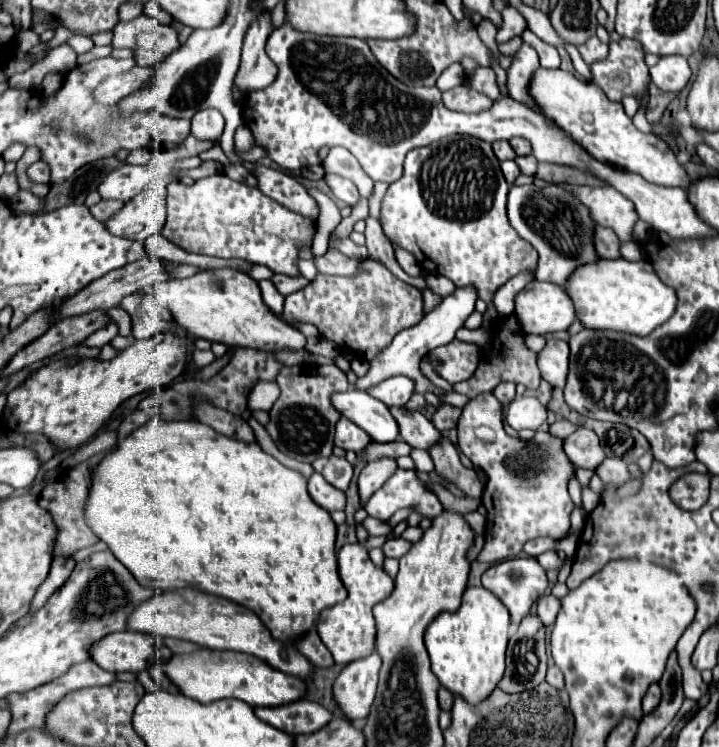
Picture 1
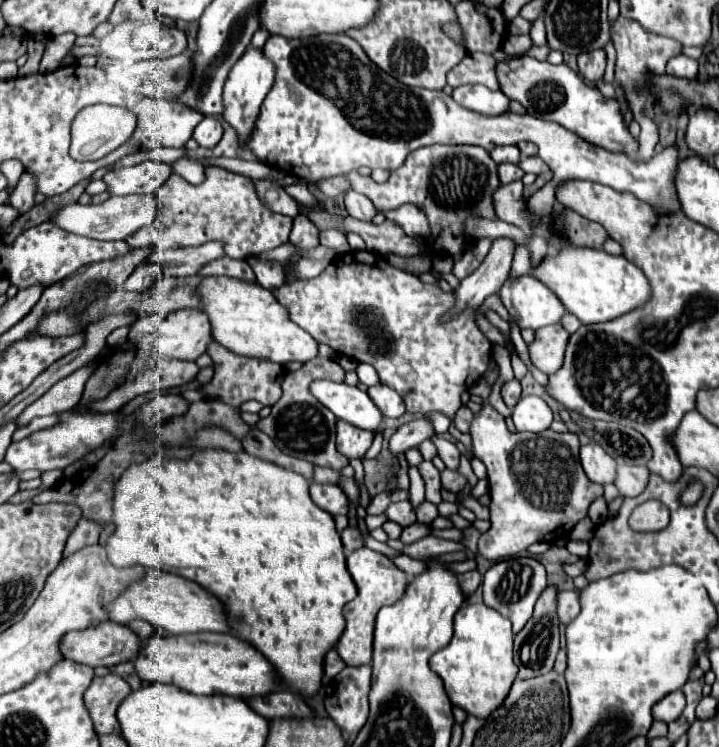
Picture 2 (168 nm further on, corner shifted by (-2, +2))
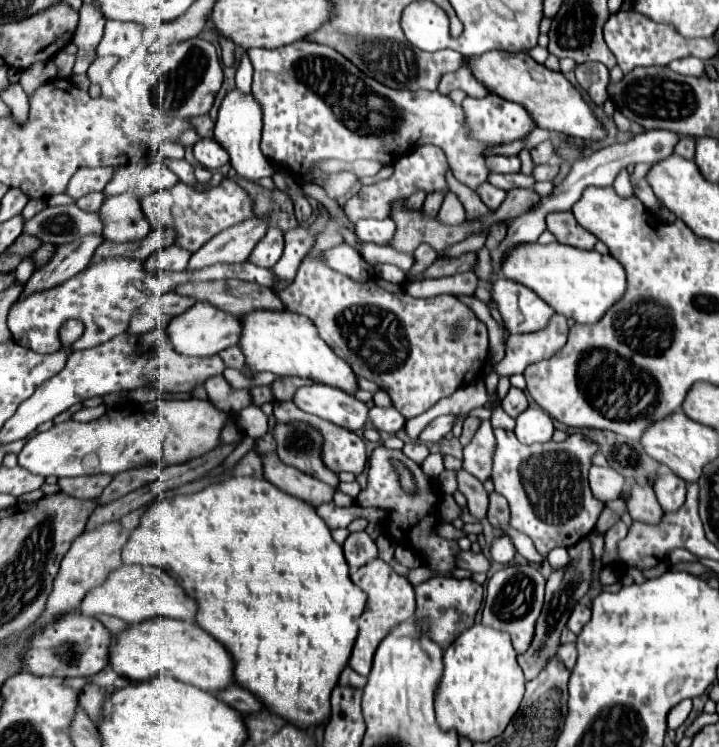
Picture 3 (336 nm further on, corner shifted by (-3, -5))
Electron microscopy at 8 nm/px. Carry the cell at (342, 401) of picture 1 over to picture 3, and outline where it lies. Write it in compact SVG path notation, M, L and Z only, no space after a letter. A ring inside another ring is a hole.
M317 383L299 387L293 395L293 403L305 413L317 415L349 431L363 429L369 413L367 405L355 399L353 395L347 395L337 387Z

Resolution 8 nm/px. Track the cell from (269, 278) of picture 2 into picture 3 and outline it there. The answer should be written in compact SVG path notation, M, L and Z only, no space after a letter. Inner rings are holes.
M269 227L269 233L255 245L249 261L259 267L273 267L283 255L283 231L279 227Z

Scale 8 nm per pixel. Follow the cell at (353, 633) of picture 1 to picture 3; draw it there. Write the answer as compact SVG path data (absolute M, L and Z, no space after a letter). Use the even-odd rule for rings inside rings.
M373 559L367 565L363 565L351 575L351 579L357 587L361 587L367 593L369 599L361 615L361 621L359 621L359 635L357 635L357 641L355 641L351 659L349 659L349 667L355 669L359 675L369 675L373 655L379 643L385 639L385 635L389 635L393 627L409 621L415 615L415 593L413 593L413 585L403 575L397 575L381 559Z

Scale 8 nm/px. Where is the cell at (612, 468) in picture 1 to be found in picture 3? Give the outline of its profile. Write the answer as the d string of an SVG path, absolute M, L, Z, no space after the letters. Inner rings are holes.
M637 483L631 489L631 493L627 495L627 507L629 507L629 515L641 523L657 525L663 517L663 509L655 497L655 491L647 485Z

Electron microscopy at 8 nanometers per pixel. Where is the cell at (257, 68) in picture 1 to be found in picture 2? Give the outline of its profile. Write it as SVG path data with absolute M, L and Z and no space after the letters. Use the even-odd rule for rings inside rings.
M250 46L244 52L244 56L236 62L236 66L232 68L232 74L228 76L228 82L224 86L224 102L228 106L228 110L224 110L224 120L236 130L238 138L244 144L248 142L248 138L252 134L256 114L260 110L262 100L266 98L266 94L270 92L270 88L274 84L274 76L276 76L276 66L272 62L268 62L262 48L254 48L254 46Z

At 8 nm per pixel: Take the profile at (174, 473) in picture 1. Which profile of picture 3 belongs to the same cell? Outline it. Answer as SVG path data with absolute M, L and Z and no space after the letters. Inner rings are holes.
M233 477L223 483L205 487L203 491L195 495L177 495L173 499L157 499L155 505L151 505L141 517L139 527L131 531L129 541L125 543L125 549L123 549L123 563L163 567L183 587L185 595L197 603L195 625L199 625L203 631L215 637L229 651L229 655L235 661L235 667L233 667L235 683L247 689L249 693L257 695L257 699L267 707L267 711L273 711L275 715L283 717L285 721L305 731L329 719L331 715L329 697L331 697L333 687L339 681L341 671L345 669L351 657L351 649L355 645L357 631L359 631L359 617L365 609L367 595L349 579L349 565L343 557L341 545L333 541L329 527L323 525L321 517L315 515L315 509L311 505L305 505L303 501L297 501L297 497L289 497L287 493L281 493L281 489L271 485L267 479L253 479L253 477Z

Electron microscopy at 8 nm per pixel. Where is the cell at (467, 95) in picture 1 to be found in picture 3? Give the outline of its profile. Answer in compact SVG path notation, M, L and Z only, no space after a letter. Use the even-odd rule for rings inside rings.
M489 93L483 99L465 97L461 107L465 113L465 125L469 129L469 137L475 141L481 141L485 145L507 145L507 143L525 139L535 129L535 121L521 105L505 101L505 99L497 97L495 93Z

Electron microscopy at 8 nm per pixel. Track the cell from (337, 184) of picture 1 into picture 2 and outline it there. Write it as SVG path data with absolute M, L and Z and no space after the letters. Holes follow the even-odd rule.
M352 188L346 190L346 194L344 194L344 204L346 204L346 212L348 212L352 218L370 222L370 220L376 216L376 208L374 208L372 200L370 200L368 196L364 196L364 194L354 192Z

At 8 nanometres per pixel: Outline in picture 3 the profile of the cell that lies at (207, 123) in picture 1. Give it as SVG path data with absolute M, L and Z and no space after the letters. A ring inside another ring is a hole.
M201 139L199 143L195 143L193 155L209 171L215 171L229 163L229 153L221 149L221 145L217 145L217 141L213 139Z

